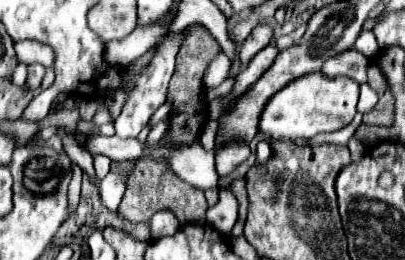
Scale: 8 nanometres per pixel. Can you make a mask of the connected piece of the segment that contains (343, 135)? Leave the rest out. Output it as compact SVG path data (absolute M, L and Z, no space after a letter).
M358 113L358 115L356 115L356 119L354 119L348 127L344 127L344 129L340 129L340 131L334 131L334 133L322 133L322 135L316 135L316 137L312 137L312 139L310 139L310 143L312 143L312 145L320 145L320 143L348 145L350 137L356 133L356 129L358 129L360 125L362 125L362 115Z

